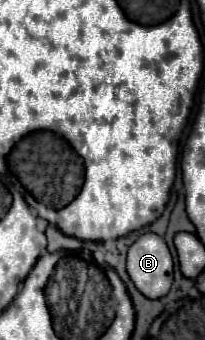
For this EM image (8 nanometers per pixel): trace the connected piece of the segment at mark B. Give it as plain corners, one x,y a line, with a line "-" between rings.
148,232
128,248
126,270
140,294
150,300
164,298
172,286
174,264
166,242

